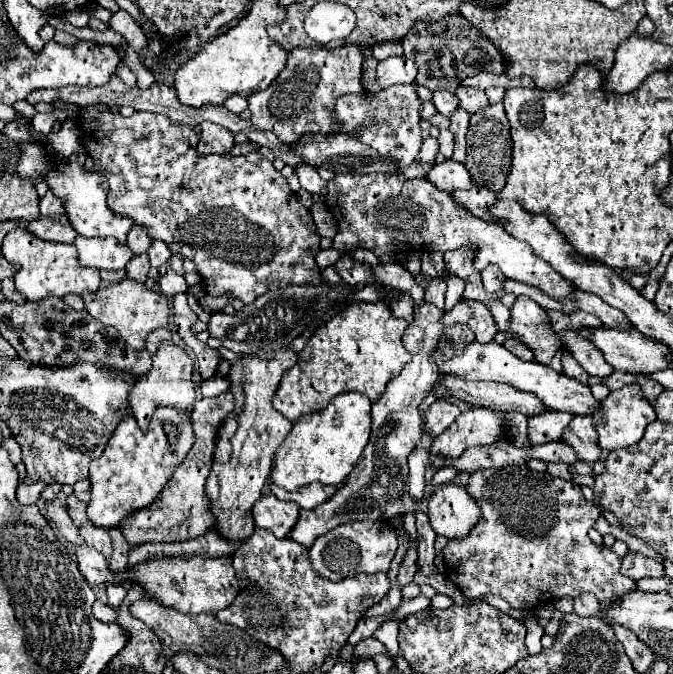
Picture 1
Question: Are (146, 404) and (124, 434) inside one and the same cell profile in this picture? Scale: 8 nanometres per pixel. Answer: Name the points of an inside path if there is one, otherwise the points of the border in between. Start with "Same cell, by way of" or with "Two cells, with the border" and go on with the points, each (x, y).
Two cells, with the border (132, 416), (135, 416), (139, 427), (146, 431), (151, 424), (154, 414), (160, 407), (169, 406), (183, 415), (188, 414)

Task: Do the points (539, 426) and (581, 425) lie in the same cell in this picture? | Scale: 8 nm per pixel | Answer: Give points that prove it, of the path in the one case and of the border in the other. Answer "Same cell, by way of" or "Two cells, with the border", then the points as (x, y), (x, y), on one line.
Two cells, with the border (560, 440), (561, 435), (565, 430), (565, 427), (569, 425), (569, 423), (573, 420), (574, 416)

